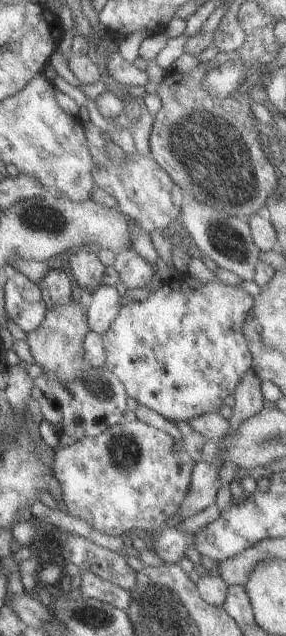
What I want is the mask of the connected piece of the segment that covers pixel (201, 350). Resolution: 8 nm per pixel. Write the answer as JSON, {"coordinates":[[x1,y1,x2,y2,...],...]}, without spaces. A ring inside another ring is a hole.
{"coordinates":[[191,277,186,279,174,279,174,281,166,281,158,289,151,291,146,299,128,301,126,305,119,308,118,314,114,317,108,329,102,333,101,341,104,349,104,366,110,371,119,383,122,383,127,398,136,400,138,405,142,405,162,416,164,419,173,421,184,421,190,417,206,414,207,412,216,412,218,407,223,405,223,401,228,395,234,393,242,375,251,369,251,356,248,352,246,341,242,337,241,327,244,321,244,315,250,311,252,307,252,297,248,295,242,288,234,285,224,285,220,281,207,279,205,283,199,282]]}

